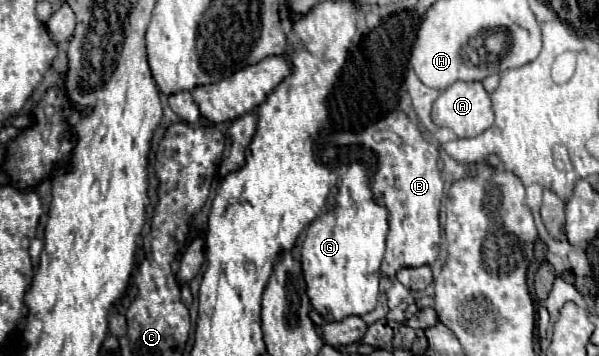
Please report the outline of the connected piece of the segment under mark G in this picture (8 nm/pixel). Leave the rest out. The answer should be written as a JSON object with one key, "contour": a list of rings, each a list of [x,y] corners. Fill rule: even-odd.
{"contour":[[[351,163],[341,179],[333,207],[317,217],[307,227],[307,237],[301,249],[301,263],[307,281],[307,295],[311,305],[323,315],[325,321],[341,321],[349,315],[365,315],[375,309],[379,297],[381,261],[385,253],[385,239],[389,233],[389,211],[381,205],[371,189],[371,175],[365,163]]]}

